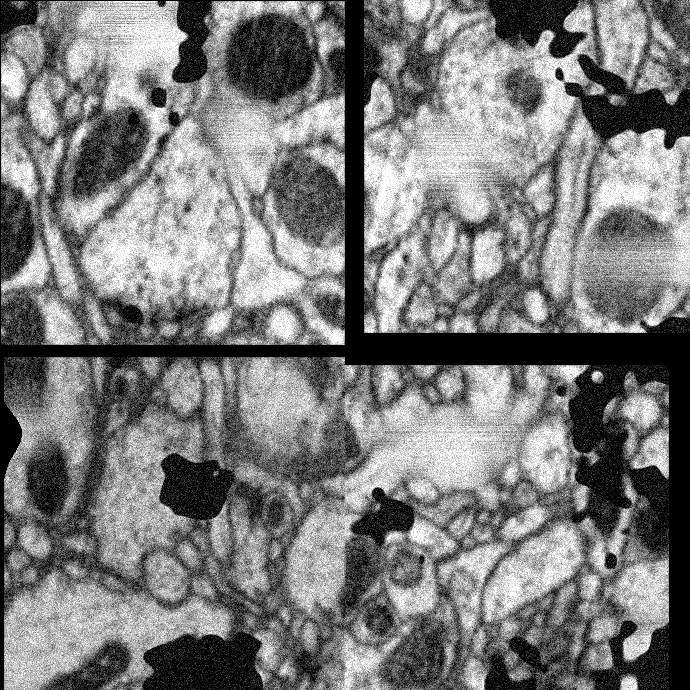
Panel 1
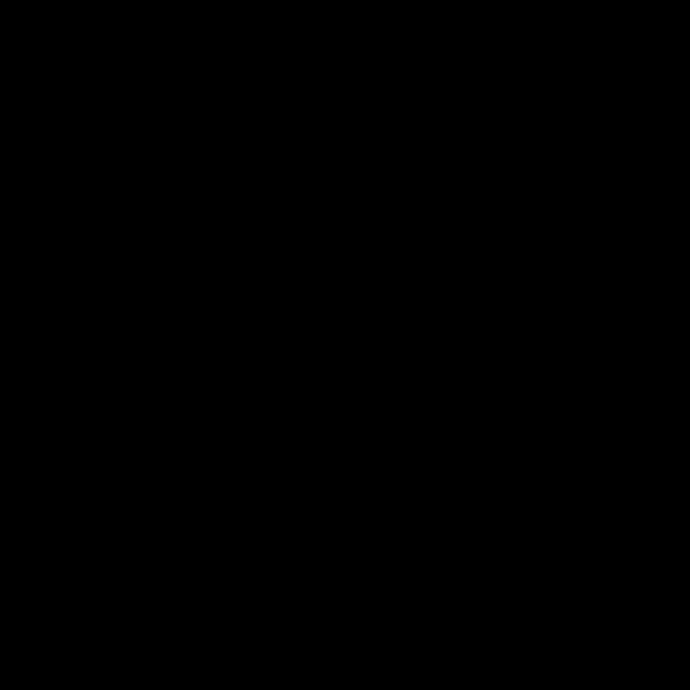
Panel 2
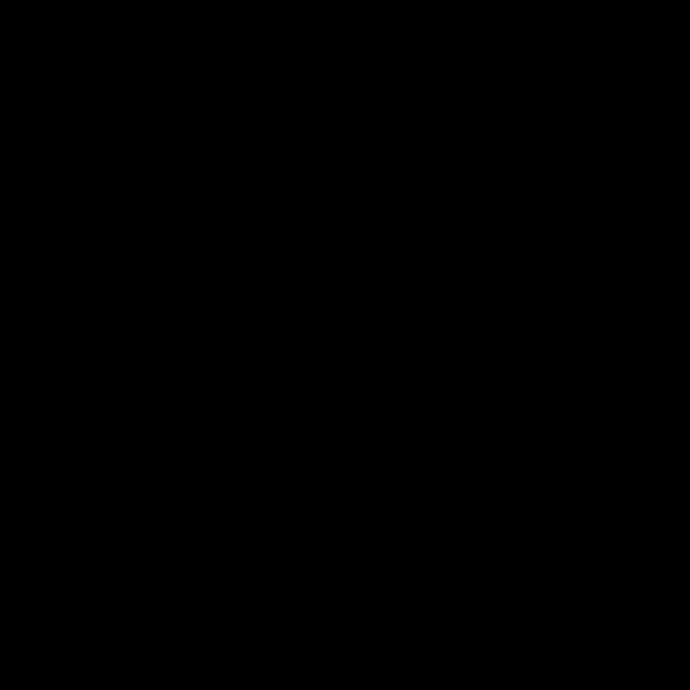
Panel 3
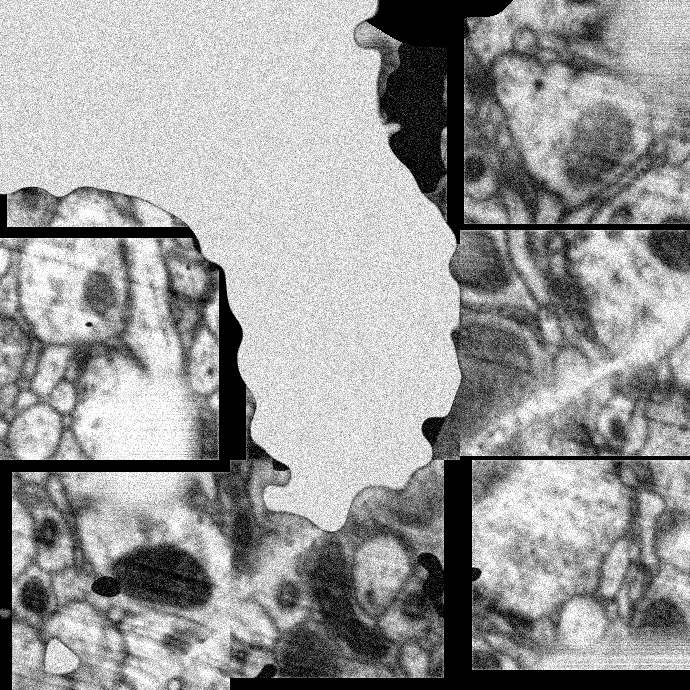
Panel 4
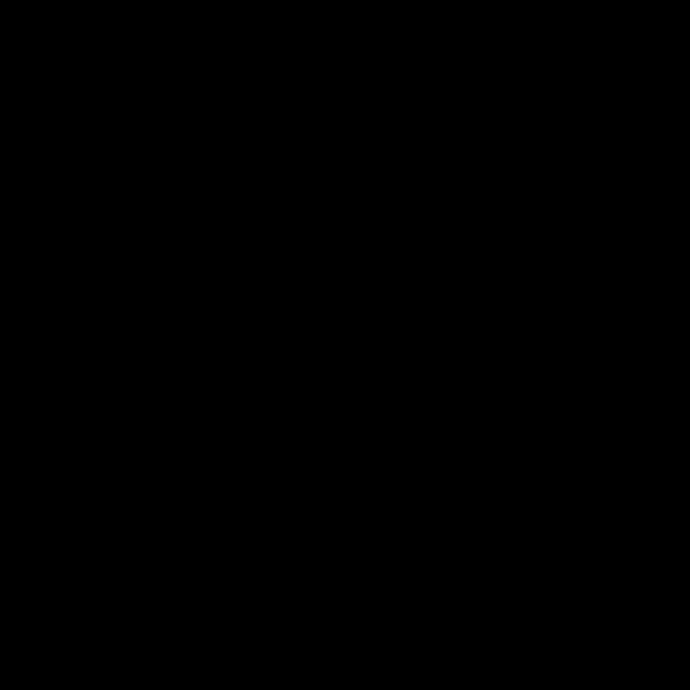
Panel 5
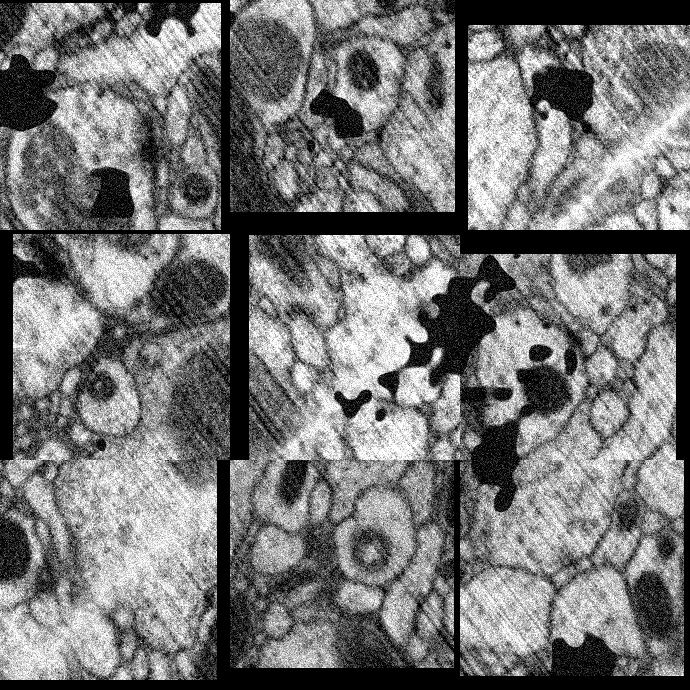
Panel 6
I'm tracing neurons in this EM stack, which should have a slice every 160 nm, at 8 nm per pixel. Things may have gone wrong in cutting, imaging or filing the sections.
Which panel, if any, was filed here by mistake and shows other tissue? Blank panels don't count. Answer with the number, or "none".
none

